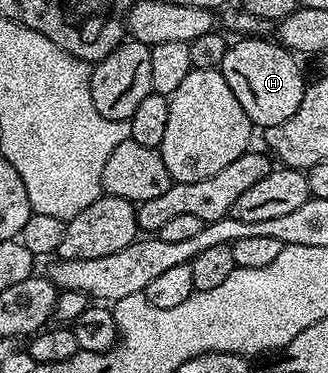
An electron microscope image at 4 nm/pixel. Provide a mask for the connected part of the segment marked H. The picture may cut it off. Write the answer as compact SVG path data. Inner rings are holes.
M246 37L230 44L227 55L223 55L220 71L223 79L227 79L227 87L235 91L235 99L239 99L254 126L278 125L299 111L307 78L301 74L301 65L297 61L300 60L273 39Z

